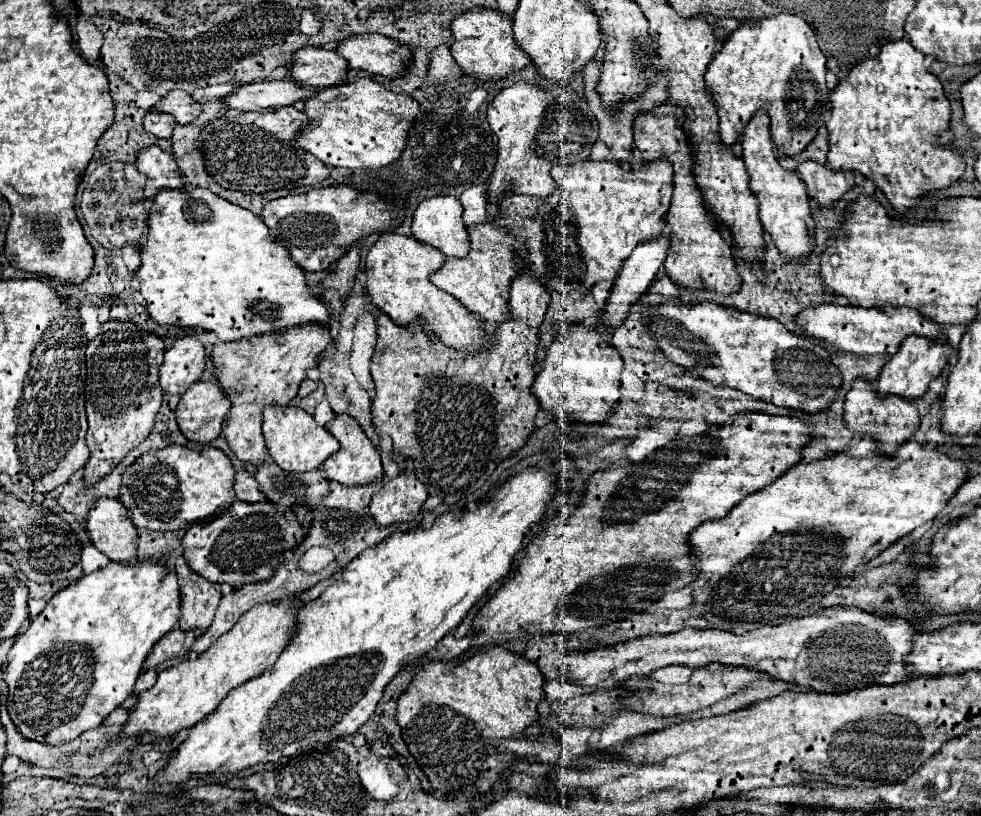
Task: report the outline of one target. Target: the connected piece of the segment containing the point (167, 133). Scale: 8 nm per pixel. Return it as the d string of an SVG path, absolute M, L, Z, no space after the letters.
M146 112L144 116L144 130L154 134L160 140L172 140L176 120L162 112Z

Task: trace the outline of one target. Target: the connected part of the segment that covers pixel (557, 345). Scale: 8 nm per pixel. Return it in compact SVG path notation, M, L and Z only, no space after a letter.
M564 324L546 350L532 392L544 410L552 410L564 422L604 422L612 406L620 400L620 372L622 358L618 350L604 340L600 326Z

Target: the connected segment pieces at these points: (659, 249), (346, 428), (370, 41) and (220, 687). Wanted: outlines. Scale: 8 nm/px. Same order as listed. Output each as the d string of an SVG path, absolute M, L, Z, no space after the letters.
M664 234L664 236L658 236L658 238L648 238L644 242L638 242L638 246L630 254L630 258L624 262L618 278L612 284L612 294L610 294L610 298L608 298L606 306L604 306L604 316L602 316L602 324L604 326L620 326L620 322L628 314L630 304L634 304L638 300L638 296L648 290L648 286L654 280L658 268L666 260L668 250L670 250L670 234Z
M336 414L326 424L326 428L340 442L340 450L322 464L322 468L330 480L336 480L342 484L370 484L370 482L376 482L382 478L380 454L378 454L376 446L372 444L372 440L364 434L364 430L360 430L360 424L356 422L356 418L348 418L348 414Z
M358 34L338 40L336 52L348 62L348 68L368 70L372 74L394 78L398 76L410 50L396 40L390 40L380 34Z
M298 596L254 606L244 612L234 628L222 634L204 654L164 668L158 674L158 682L150 690L138 694L138 702L130 710L130 718L124 724L122 734L136 736L138 732L150 732L154 736L174 736L182 728L190 728L204 720L232 688L260 676L278 660L284 646L296 634L300 608L302 602Z

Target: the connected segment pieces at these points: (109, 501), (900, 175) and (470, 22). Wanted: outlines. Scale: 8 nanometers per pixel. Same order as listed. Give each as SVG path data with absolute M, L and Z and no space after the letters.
M98 498L92 504L92 510L88 510L86 530L90 534L92 544L102 554L106 554L110 560L114 560L114 562L130 562L130 560L134 560L136 548L138 548L136 526L130 522L128 510L124 510L124 504L118 498Z
M902 38L902 40L890 40L882 46L880 54L876 58L870 58L862 64L856 64L852 66L852 70L848 72L846 78L842 78L834 90L830 92L830 120L826 122L826 128L828 128L828 140L830 140L830 152L828 152L828 164L834 168L834 170L860 170L866 178L870 178L884 194L886 198L890 200L890 204L898 210L898 212L906 212L908 208L914 206L914 198L930 192L930 190L940 190L940 188L946 188L950 186L952 182L956 182L962 172L964 172L964 160L952 150L952 146L944 146L938 142L938 136L948 130L948 122L950 122L950 102L946 100L944 92L942 92L942 84L938 82L938 78L926 70L924 66L924 54L920 50L916 50L912 46L912 42L908 38Z
M494 8L468 10L462 16L458 16L450 28L454 36L450 52L454 60L460 64L460 68L472 76L478 76L482 80L498 80L530 64L528 54L514 40L512 20L504 16L500 10Z

